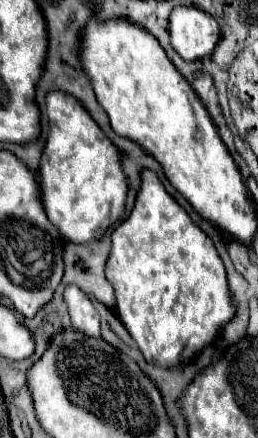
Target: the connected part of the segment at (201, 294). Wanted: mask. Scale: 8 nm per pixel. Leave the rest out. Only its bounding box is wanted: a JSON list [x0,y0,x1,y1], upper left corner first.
[106,169,236,367]

